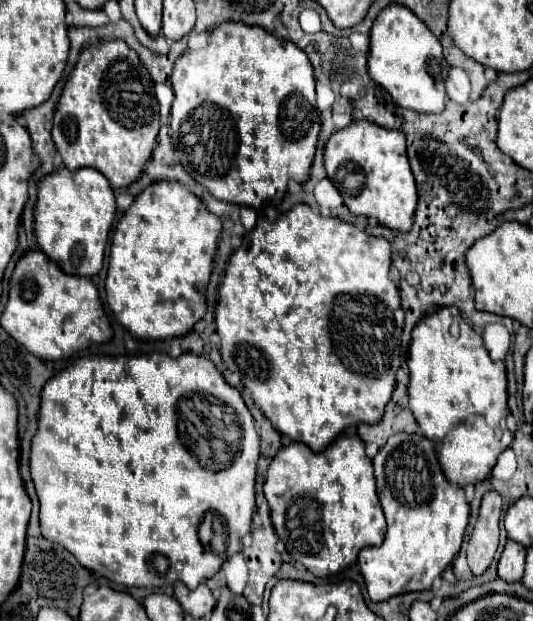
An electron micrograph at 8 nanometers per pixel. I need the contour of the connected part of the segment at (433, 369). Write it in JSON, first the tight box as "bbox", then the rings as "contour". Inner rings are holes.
{"bbox":[409,307,513,487],"contour":[[[439,307],[433,315],[425,315],[413,329],[413,339],[409,347],[409,409],[415,415],[421,431],[433,441],[439,457],[439,465],[445,477],[459,487],[467,483],[483,481],[501,451],[505,451],[513,433],[507,429],[507,377],[503,361],[493,361],[489,351],[483,347],[481,337],[471,329],[469,323],[463,321],[457,307]]]}

